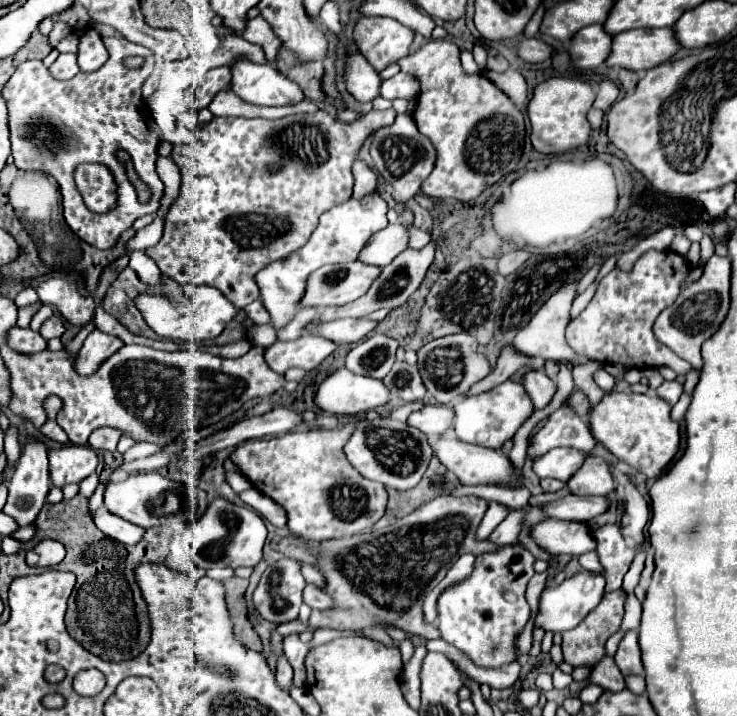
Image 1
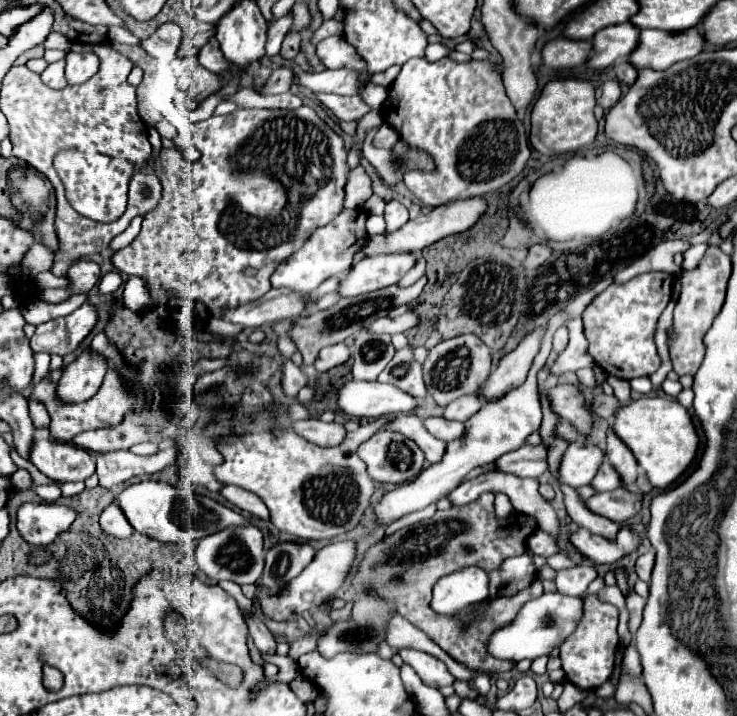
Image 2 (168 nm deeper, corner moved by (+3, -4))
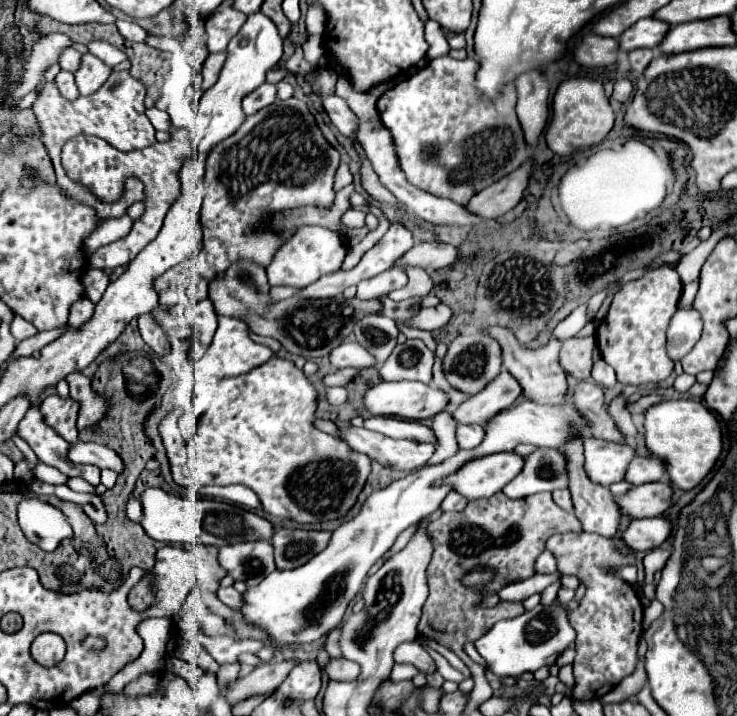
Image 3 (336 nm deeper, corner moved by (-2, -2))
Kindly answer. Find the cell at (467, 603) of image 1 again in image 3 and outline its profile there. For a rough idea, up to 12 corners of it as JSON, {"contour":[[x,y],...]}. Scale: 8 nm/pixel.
{"contour":[[549,551],[535,561],[535,571],[555,573],[557,563]]}

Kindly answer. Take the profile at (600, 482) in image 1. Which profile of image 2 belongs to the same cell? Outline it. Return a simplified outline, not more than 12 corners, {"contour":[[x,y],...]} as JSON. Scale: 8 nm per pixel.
{"contour":[[606,461],[592,485],[598,493],[622,487],[618,471]]}

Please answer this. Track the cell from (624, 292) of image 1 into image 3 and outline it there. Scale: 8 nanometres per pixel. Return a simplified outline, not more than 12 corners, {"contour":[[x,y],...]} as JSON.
{"contour":[[663,265],[625,283],[595,331],[629,385],[673,371],[665,331],[681,279]]}

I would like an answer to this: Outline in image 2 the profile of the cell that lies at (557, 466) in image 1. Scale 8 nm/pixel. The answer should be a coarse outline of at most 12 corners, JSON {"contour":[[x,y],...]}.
{"contour":[[574,441],[562,457],[560,481],[590,485],[604,451]]}

